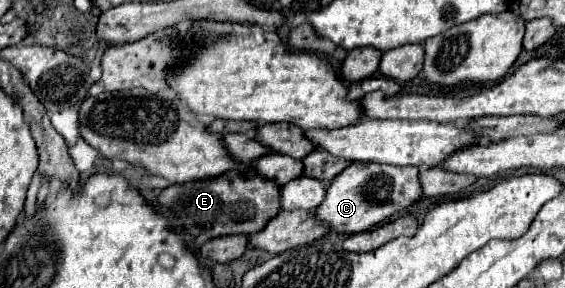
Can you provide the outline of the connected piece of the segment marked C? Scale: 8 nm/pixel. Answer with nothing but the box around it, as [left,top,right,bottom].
[317,163,421,233]

